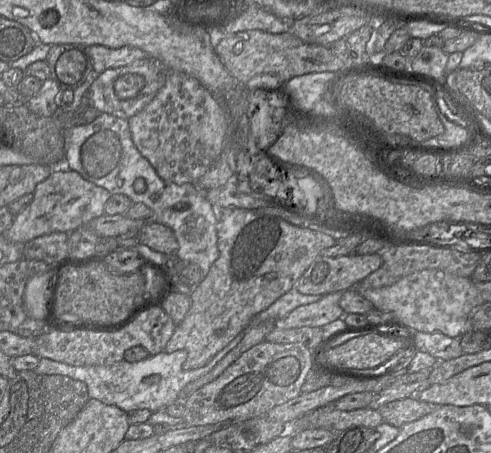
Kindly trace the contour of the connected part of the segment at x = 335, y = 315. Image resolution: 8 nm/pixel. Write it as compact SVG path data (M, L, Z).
M336 291L323 295L323 297L311 304L295 308L287 316L275 322L274 327L281 329L318 327L322 328L339 318L344 312L339 305L344 291Z

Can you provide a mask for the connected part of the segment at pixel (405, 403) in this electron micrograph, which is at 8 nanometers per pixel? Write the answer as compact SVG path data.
M416 396L395 400L378 409L383 421L400 429L403 425L419 420L439 409L441 405L424 402Z

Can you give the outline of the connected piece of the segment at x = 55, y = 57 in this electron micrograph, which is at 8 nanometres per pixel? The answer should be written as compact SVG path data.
M75 44L50 45L46 62L61 91L82 85L93 71L88 47Z

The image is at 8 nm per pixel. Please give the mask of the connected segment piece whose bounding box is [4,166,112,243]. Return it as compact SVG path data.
M52 167L51 174L37 184L31 204L14 217L4 236L11 242L27 243L54 232L71 233L105 214L105 204L111 195L108 190L86 180L69 167Z

